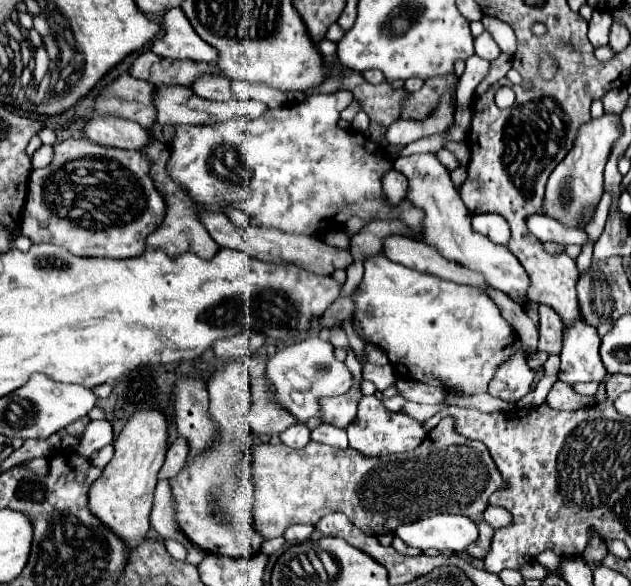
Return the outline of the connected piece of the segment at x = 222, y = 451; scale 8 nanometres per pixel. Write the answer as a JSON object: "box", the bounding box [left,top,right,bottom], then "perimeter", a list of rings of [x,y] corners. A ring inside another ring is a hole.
{"box":[169,363,265,559],"perimeter":[[[217,363],[217,369],[207,381],[207,391],[211,397],[209,417],[219,427],[219,437],[211,447],[207,447],[207,451],[189,457],[185,463],[187,467],[183,467],[177,477],[169,479],[175,499],[175,519],[185,537],[205,553],[249,559],[261,551],[261,543],[265,539],[257,533],[251,515],[237,515],[233,499],[229,499],[235,493],[241,477],[245,477],[245,471],[241,471],[241,467],[237,465],[249,463],[247,457],[251,455],[251,447],[255,445],[251,429],[245,423],[245,417],[253,405],[251,379],[245,363]]]}

